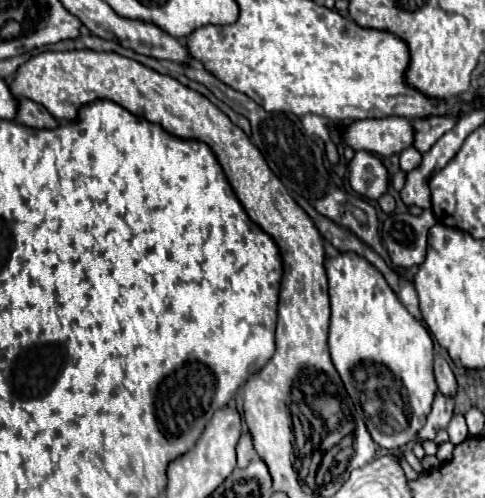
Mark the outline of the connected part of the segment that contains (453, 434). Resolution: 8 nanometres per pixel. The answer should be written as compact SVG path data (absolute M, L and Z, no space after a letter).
M454 414L446 430L450 434L450 442L452 444L458 444L460 440L466 440L468 438L468 428L466 428L466 422L464 422L464 416L462 414Z

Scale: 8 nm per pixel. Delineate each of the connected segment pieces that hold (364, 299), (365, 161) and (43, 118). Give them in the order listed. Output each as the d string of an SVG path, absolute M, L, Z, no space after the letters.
M338 252L336 256L326 258L324 266L330 284L330 306L332 306L330 334L328 334L328 348L330 348L332 362L352 402L362 404L364 422L374 442L388 450L402 448L424 426L434 394L438 392L432 374L434 352L432 352L430 332L410 316L410 312L392 292L384 276L372 264L368 264L368 260L360 258L354 252Z
M356 152L350 162L350 186L364 198L378 200L388 186L388 174L382 162L370 152Z
M20 100L20 112L18 112L16 120L24 126L30 126L30 128L52 130L58 126L58 120L46 108L42 104L32 102L32 100Z

